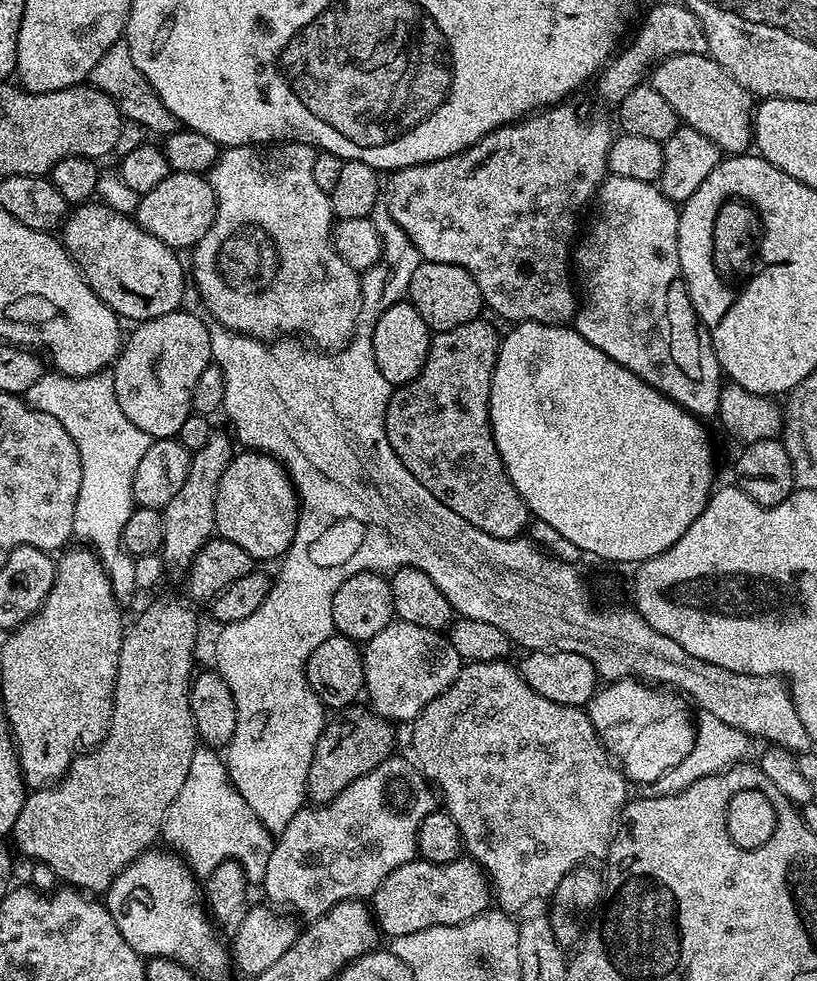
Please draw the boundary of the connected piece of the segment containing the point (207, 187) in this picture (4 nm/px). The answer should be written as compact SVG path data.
M169 171L168 176L162 178L162 182L158 182L158 186L154 186L154 190L143 193L137 199L134 213L134 219L141 228L144 228L150 234L154 234L154 238L158 238L158 242L166 242L166 246L177 250L195 248L199 240L206 238L206 230L210 230L215 217L216 195L212 189L212 183L208 181L207 175L199 172Z

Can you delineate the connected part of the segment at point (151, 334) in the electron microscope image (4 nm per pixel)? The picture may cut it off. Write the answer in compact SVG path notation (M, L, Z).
M177 310L170 314L162 314L162 318L150 318L139 321L132 333L127 333L123 341L120 355L111 369L114 378L114 394L118 394L118 406L122 406L122 414L138 426L138 430L146 430L146 434L157 440L176 438L182 424L192 412L192 391L198 386L198 377L208 364L213 363L210 350L210 334L208 324L200 321L192 312Z

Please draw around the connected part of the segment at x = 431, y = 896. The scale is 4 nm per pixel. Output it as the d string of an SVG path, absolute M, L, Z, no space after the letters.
M462 856L452 863L430 863L429 860L415 859L394 870L382 886L376 889L372 897L373 917L381 933L387 937L402 934L417 933L418 930L428 929L430 926L458 925L469 921L487 911L492 898L492 892L487 880L487 873L473 859Z

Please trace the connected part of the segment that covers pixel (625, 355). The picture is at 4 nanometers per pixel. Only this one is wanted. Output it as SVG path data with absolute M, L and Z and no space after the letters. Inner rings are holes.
M609 175L601 184L598 193L598 204L599 200L600 213L597 214L596 221L593 222L592 229L588 232L588 237L584 241L581 239L574 248L574 264L575 267L576 264L580 267L578 288L582 293L582 299L579 301L574 317L576 332L582 334L582 338L586 338L586 342L590 342L590 346L598 346L598 350L602 350L602 354L614 358L614 362L618 362L622 366L626 366L626 370L638 374L638 378L642 378L647 384L654 386L654 390L658 390L663 396L670 397L675 404L682 405L693 416L697 418L715 417L720 410L719 398L722 387L722 373L718 358L714 354L712 338L696 314L696 308L692 305L692 300L688 296L688 286L684 283L684 275L680 272L678 242L676 241L678 222L680 221L677 205L668 200L655 183L647 184L638 178L622 178L614 175Z

